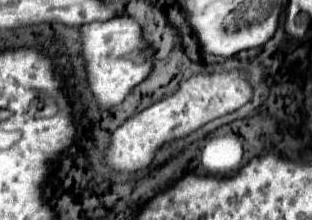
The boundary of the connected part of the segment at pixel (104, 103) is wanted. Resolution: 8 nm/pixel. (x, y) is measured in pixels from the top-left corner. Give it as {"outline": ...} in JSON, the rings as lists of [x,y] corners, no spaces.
{"outline":[[[111,18],[107,22],[91,22],[77,28],[81,58],[85,62],[87,86],[95,96],[99,108],[111,108],[125,100],[125,96],[145,80],[151,70],[151,50],[141,36],[139,24],[127,18]]]}

